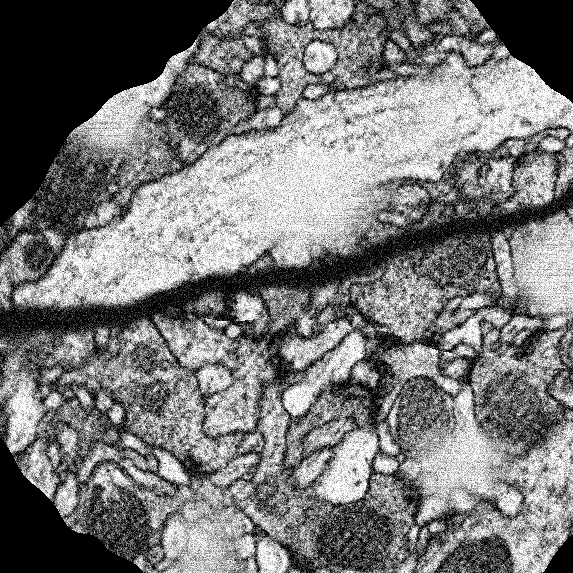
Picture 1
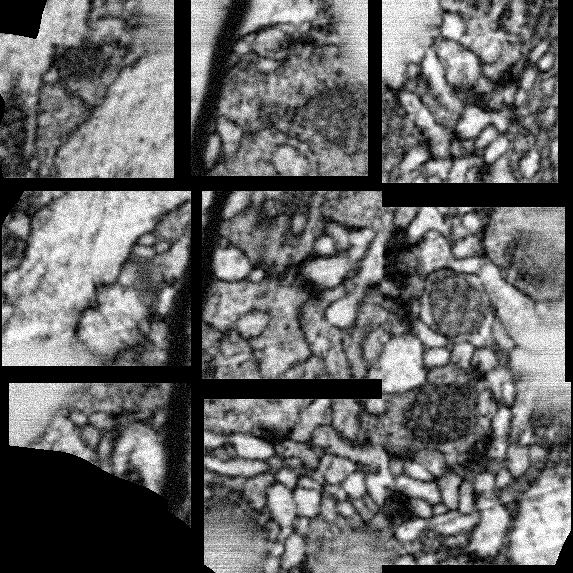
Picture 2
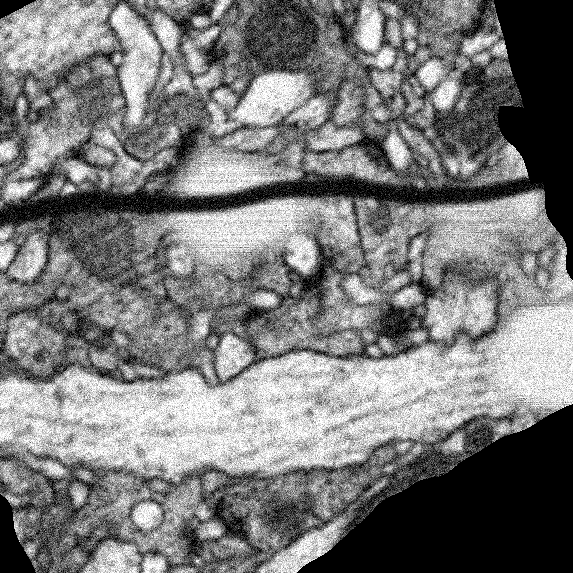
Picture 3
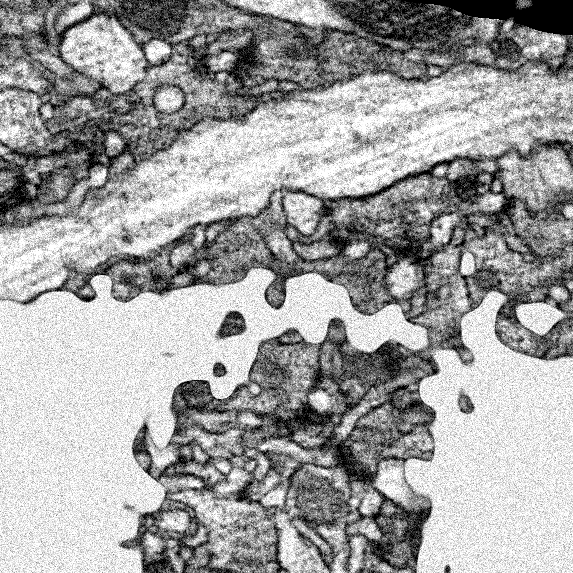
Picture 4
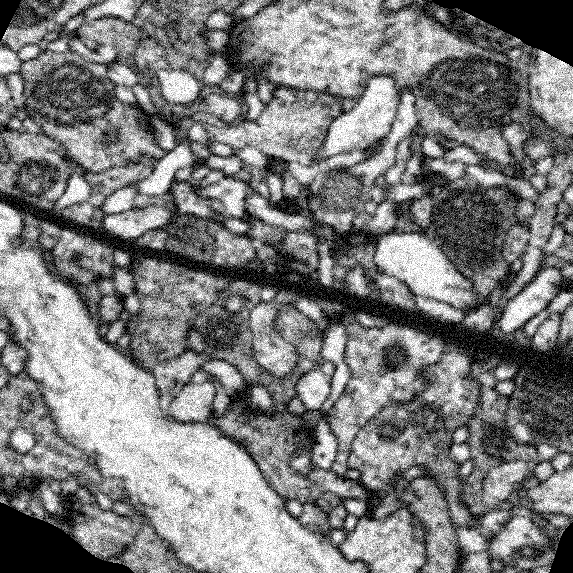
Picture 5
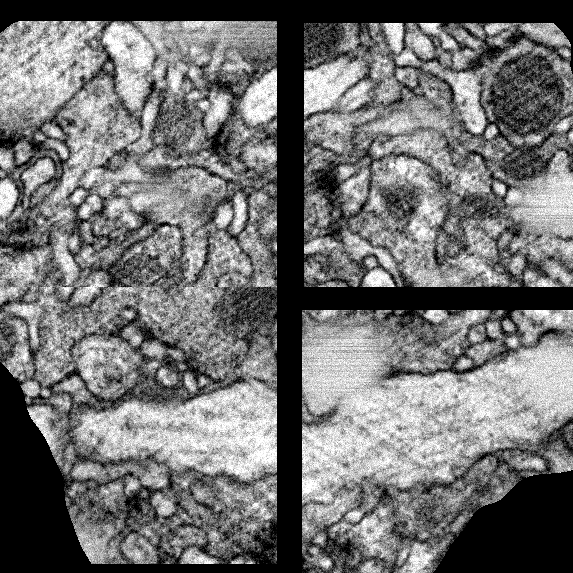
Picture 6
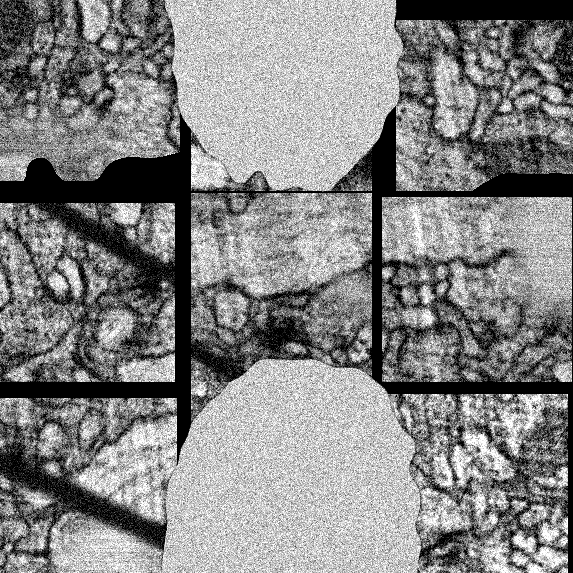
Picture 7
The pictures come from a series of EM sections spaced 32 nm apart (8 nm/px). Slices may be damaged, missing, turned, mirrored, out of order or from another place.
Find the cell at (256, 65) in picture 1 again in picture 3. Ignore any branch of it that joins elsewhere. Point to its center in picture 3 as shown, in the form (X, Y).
(214, 527)

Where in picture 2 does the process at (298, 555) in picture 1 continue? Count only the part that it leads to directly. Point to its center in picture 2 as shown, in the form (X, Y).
(451, 415)

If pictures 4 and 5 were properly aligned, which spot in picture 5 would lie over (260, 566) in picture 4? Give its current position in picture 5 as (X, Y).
(322, 106)

